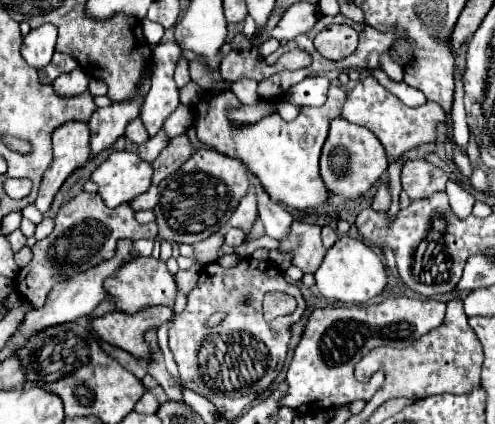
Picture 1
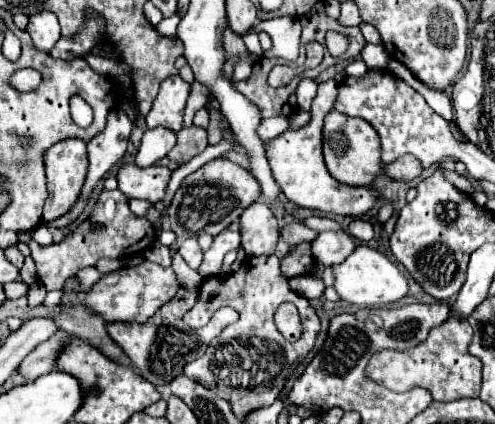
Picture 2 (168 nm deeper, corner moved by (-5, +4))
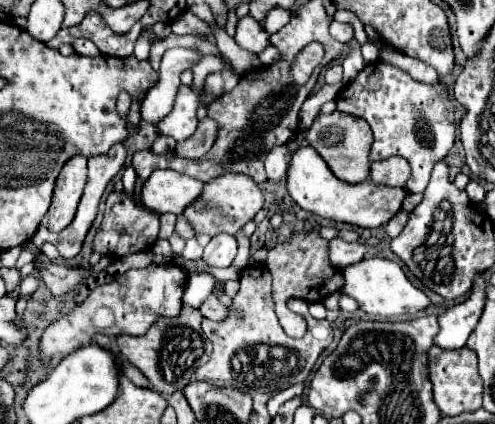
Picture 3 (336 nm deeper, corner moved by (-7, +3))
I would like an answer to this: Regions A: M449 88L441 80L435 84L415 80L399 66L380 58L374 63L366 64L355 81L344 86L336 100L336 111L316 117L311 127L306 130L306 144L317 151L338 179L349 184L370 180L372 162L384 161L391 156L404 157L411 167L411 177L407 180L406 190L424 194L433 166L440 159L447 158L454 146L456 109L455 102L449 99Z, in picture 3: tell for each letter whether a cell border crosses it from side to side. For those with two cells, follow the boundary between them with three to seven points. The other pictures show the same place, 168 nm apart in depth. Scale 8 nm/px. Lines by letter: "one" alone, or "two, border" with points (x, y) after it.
A: two, border (337, 110), (361, 117), (370, 127), (372, 139), (367, 156), (372, 161)

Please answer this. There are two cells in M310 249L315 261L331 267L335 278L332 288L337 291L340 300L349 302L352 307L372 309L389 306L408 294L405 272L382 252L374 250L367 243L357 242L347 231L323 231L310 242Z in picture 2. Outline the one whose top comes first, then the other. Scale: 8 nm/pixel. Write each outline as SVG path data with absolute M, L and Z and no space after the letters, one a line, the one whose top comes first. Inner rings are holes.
M328 230L310 242L310 249L315 261L324 266L341 263L355 249L357 241L344 230Z
M357 242L353 252L342 259L341 263L332 264L331 270L335 278L332 288L337 291L340 300L349 302L352 307L372 309L389 306L408 294L408 278L405 272L367 243Z

